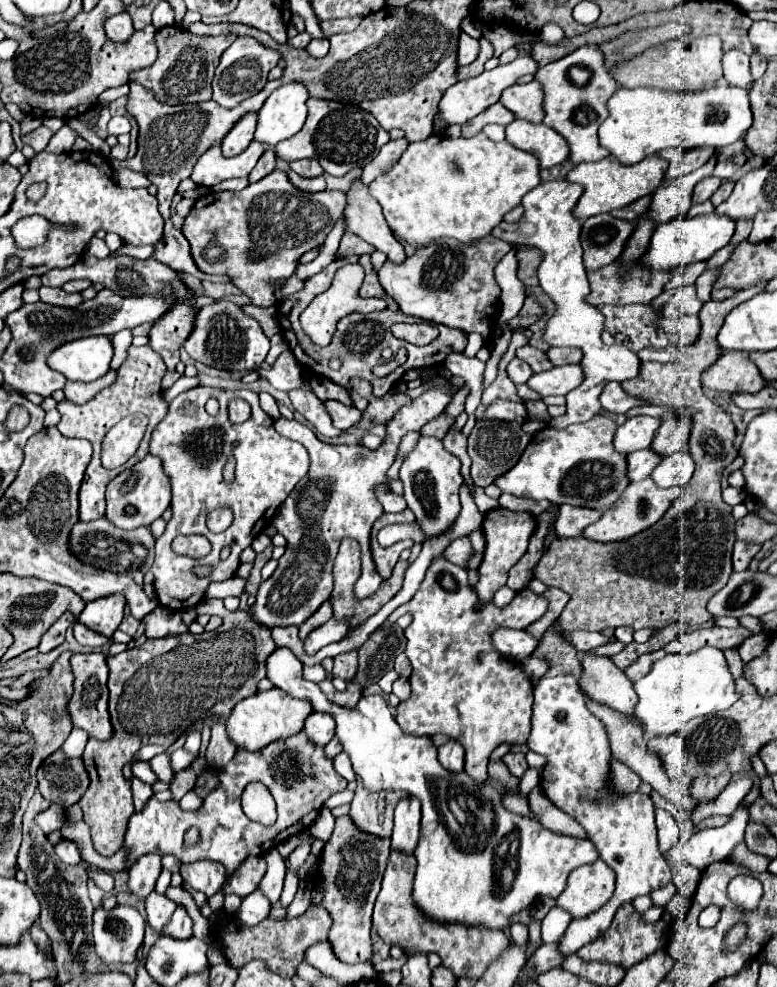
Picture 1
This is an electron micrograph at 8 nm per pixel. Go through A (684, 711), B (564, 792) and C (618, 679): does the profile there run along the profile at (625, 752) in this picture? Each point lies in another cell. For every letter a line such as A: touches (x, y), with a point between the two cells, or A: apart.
A: touches (643, 730)
B: touches (602, 724)
C: touches (610, 708)

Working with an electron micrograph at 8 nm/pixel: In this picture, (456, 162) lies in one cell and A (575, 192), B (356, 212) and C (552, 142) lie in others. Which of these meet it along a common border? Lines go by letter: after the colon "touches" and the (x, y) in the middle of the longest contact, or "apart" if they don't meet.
A: touches (529, 191)
B: touches (382, 211)
C: touches (527, 151)

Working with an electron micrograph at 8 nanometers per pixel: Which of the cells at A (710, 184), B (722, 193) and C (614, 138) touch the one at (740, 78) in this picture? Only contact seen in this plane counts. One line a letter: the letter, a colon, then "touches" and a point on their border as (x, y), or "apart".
A: apart
B: apart
C: touches (732, 85)

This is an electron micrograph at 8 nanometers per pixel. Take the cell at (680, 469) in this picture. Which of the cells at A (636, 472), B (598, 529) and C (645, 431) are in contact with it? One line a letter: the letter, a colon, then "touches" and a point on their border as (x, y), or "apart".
A: touches (656, 465)
B: touches (655, 482)
C: apart

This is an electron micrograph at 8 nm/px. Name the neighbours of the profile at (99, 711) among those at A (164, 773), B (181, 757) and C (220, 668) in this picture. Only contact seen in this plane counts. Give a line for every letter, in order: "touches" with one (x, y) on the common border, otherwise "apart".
A: apart
B: apart
C: touches (107, 705)

